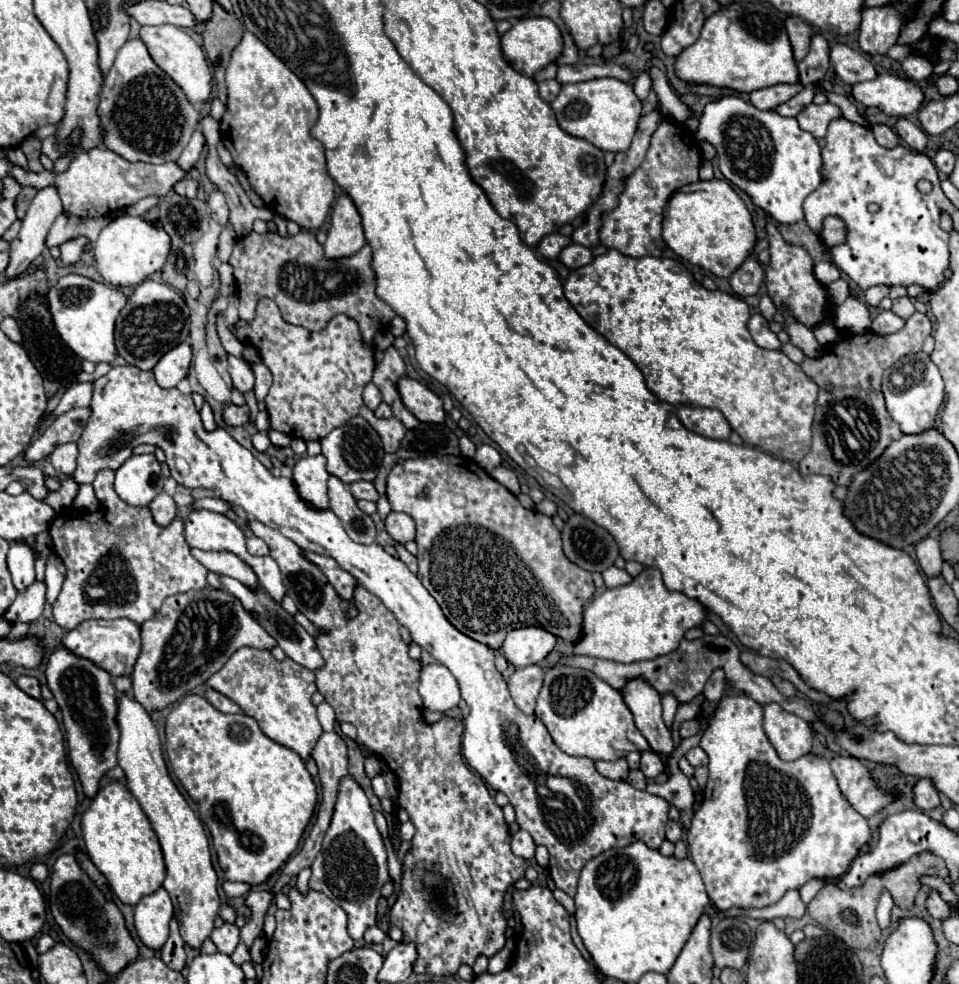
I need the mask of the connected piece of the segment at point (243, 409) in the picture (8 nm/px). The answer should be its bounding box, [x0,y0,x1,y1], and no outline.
[223,403,249,427]

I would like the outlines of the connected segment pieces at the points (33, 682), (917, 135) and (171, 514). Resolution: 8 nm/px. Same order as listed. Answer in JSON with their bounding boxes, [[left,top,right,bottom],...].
[[17,675,41,699],[895,119,927,153],[149,493,177,527]]

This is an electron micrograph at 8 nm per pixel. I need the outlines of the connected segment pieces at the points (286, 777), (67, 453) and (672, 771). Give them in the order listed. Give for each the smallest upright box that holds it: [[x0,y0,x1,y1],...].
[[165,695,317,887],[49,443,77,475],[646,731,701,829]]

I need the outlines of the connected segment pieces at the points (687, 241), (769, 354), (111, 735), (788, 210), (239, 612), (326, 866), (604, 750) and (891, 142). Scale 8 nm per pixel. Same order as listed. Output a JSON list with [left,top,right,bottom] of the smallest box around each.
[[663,179,755,278],[563,249,817,463],[45,647,119,797],[697,97,823,223],[133,589,277,709],[309,775,389,941],[535,665,651,761],[871,125,899,149]]

